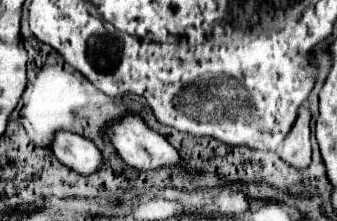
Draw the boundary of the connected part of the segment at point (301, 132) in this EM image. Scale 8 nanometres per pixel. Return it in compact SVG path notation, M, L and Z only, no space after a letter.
M307 107L299 109L299 117L293 125L293 131L277 149L277 155L291 165L295 171L305 171L311 163L311 113Z

